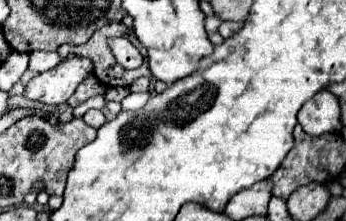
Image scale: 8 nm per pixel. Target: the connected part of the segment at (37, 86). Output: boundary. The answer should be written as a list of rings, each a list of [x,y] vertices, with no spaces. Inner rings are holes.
[[[67,57],[53,69],[35,75],[27,87],[25,97],[47,103],[47,105],[61,105],[65,103],[77,85],[93,75],[93,63],[87,57]]]

